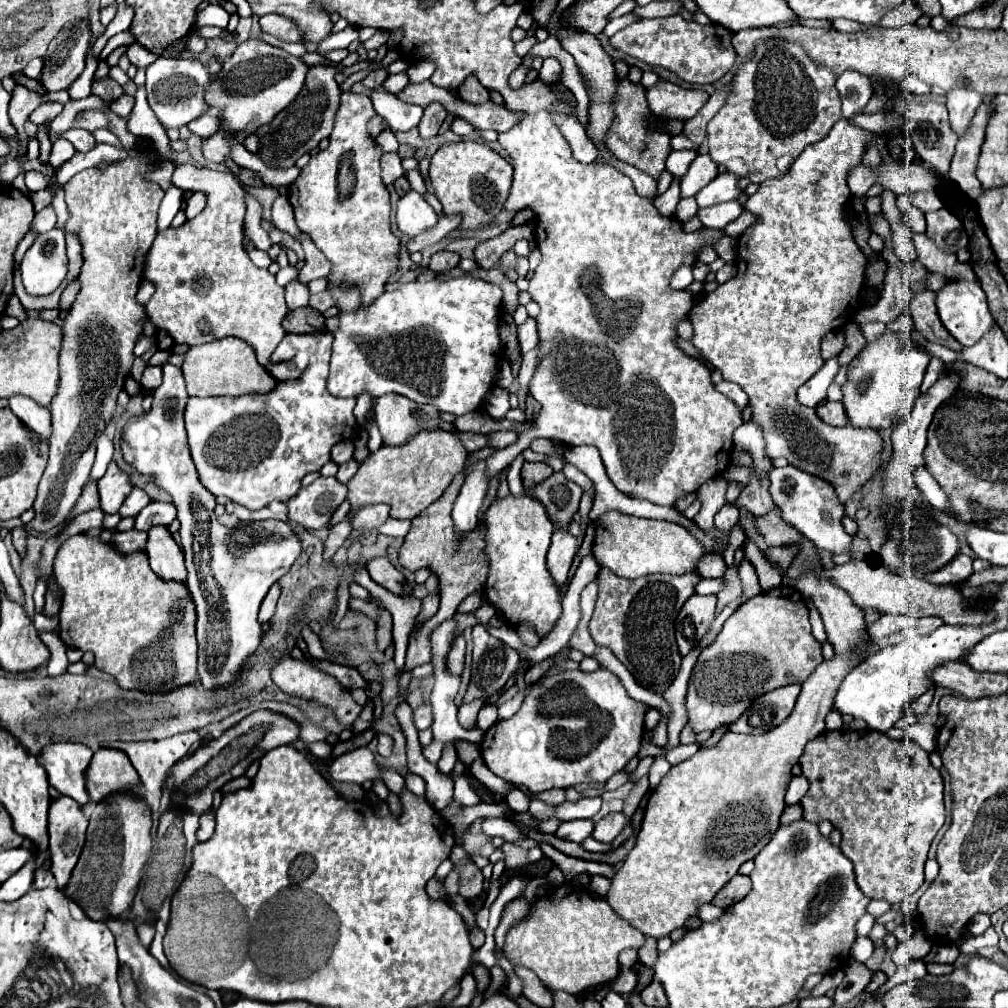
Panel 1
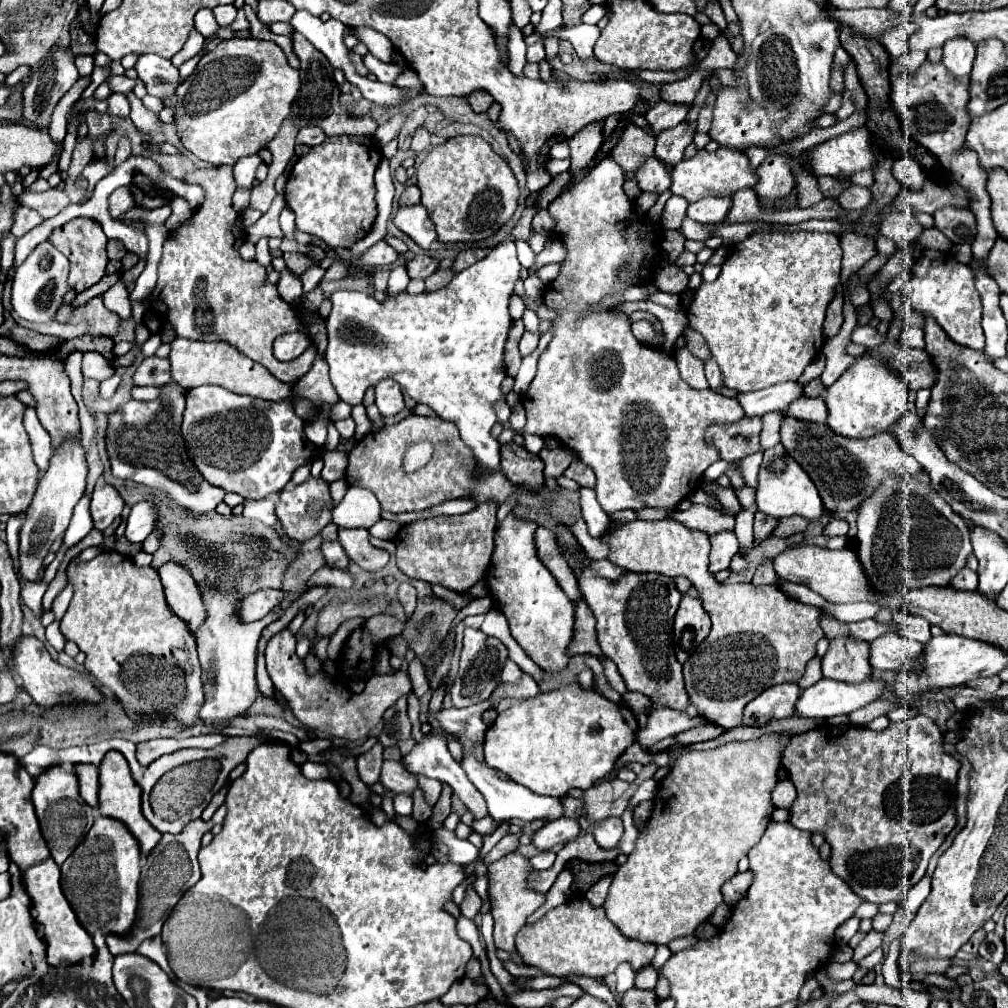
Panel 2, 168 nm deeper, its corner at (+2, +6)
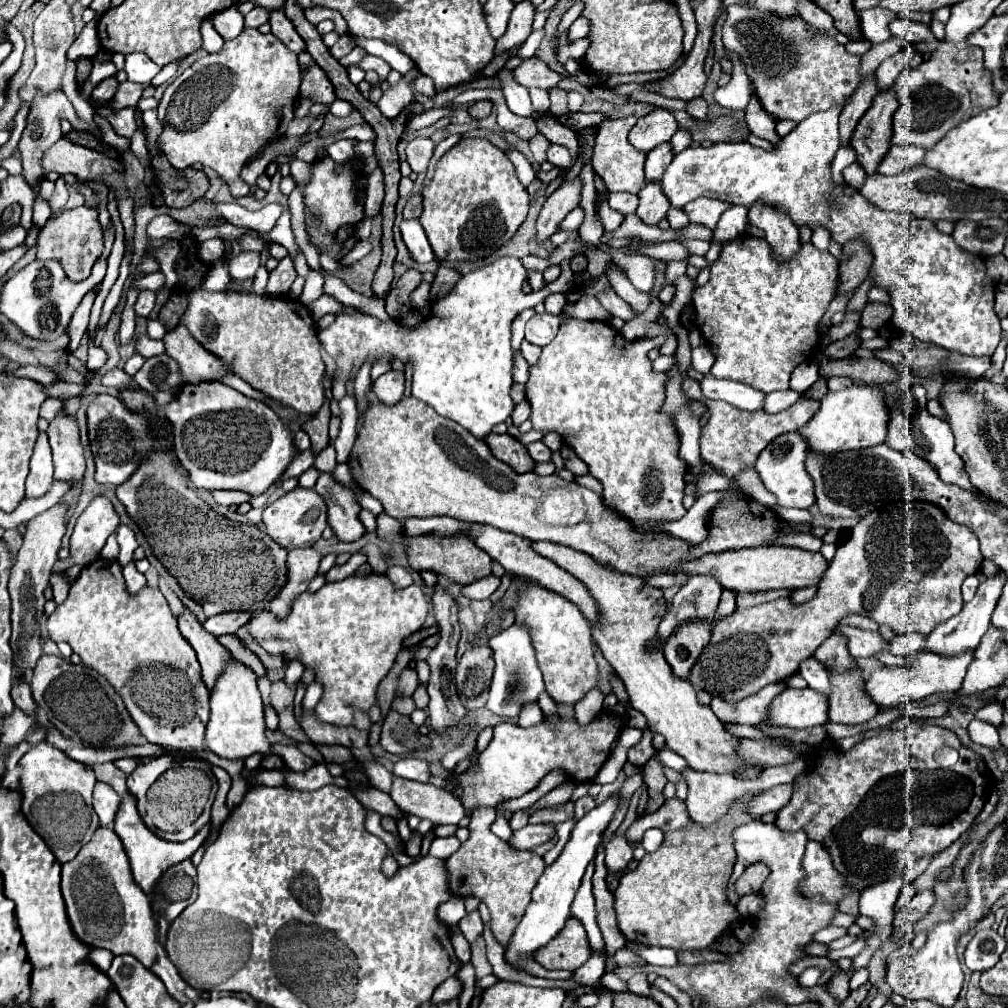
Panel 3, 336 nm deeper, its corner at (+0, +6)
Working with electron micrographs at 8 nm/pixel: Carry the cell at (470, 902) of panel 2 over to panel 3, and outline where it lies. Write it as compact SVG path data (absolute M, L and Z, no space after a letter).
M471 911L471 913L467 913L467 915L459 921L459 927L461 927L463 935L467 937L467 941L473 943L473 941L483 933L483 921L481 921L479 911Z

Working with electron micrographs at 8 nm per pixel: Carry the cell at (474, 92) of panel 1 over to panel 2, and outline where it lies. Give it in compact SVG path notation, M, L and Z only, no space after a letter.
M475 91L475 93L471 93L471 95L467 97L467 103L471 105L471 109L473 109L475 113L485 113L485 111L491 107L493 97L491 97L489 93L485 93L485 91Z

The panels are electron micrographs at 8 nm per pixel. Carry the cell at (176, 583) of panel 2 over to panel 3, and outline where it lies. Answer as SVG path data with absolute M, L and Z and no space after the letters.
M183 607L183 611L177 617L179 621L179 631L181 635L191 643L191 647L197 653L197 659L203 669L203 681L211 689L219 671L223 669L223 663L231 661L231 653L217 641L215 635L203 629L203 623L197 621L191 609Z

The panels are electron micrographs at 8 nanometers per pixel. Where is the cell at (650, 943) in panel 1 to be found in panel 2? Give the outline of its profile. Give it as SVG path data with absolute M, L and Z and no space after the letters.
M651 965L641 969L635 975L635 987L637 989L655 989L655 983L657 983L657 971Z

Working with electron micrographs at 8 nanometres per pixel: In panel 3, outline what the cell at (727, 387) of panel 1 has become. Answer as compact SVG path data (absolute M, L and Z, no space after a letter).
M699 346L691 351L691 363L695 371L707 375L711 371L711 365L715 363L715 355L706 346Z

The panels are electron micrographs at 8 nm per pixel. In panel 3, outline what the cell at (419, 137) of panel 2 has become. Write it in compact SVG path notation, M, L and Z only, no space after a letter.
M417 137L417 139L409 141L405 153L407 153L407 161L415 173L421 173L427 169L429 161L433 157L433 149L435 149L435 143L431 139Z

